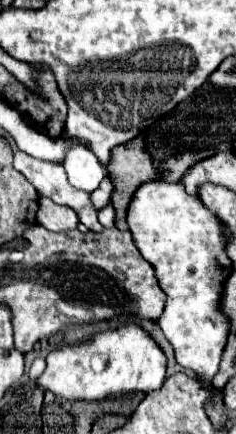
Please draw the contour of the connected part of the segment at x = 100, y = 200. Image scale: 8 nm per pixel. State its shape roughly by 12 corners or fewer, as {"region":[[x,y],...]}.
{"region":[[105,176],[101,186],[91,194],[97,210],[111,202],[113,182]]}

